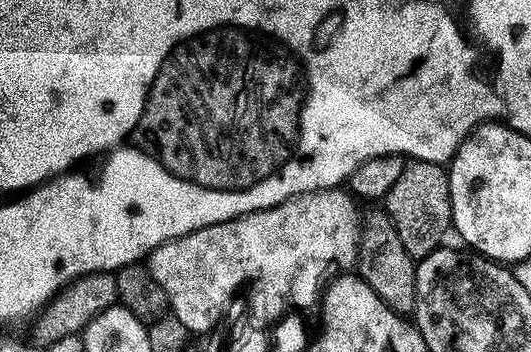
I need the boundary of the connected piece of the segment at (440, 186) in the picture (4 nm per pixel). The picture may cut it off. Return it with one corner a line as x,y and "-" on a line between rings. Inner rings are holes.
411,160
400,171
400,179
392,186
384,198
384,212
390,218
404,251
412,258
426,257
443,244
442,236
452,229
450,220
450,174
445,164
437,165
431,161

